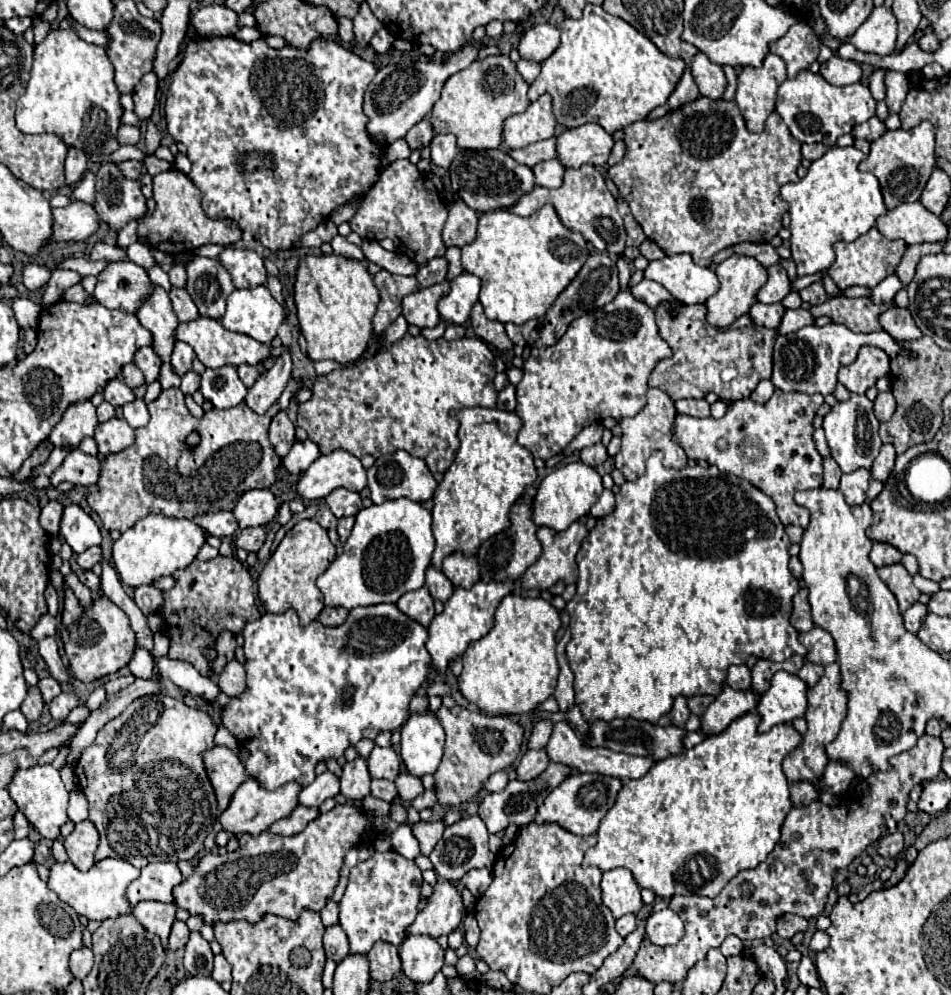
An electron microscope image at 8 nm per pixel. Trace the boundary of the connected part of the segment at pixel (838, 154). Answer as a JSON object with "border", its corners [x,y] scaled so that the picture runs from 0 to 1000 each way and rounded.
{"border":[[[876,147],[851,167],[846,179],[821,187],[821,199],[830,203],[832,259],[838,267],[838,277],[870,271],[878,263],[874,247],[880,241],[901,241],[933,213],[924,181],[916,173],[905,173],[901,169],[907,159],[910,155],[897,147]]]}

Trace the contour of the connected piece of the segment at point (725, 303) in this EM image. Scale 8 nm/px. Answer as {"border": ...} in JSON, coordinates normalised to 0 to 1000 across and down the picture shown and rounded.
{"border":[[[767,257],[764,261],[760,261],[754,271],[752,271],[754,279],[756,279],[756,291],[743,299],[741,308],[743,308],[743,324],[748,328],[754,330],[764,330],[769,328],[777,318],[785,316],[788,310],[796,304],[796,291],[807,283],[807,271],[788,257]]]}

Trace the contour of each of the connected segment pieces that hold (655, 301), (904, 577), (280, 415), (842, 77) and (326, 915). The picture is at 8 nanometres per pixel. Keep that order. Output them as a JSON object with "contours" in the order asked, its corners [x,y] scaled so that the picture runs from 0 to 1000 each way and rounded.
{"contours":[[[[674,281],[670,287],[664,289],[664,295],[666,295],[670,302],[678,304],[680,308],[685,308],[687,312],[689,312],[693,306],[703,304],[703,302],[708,302],[708,308],[714,306],[695,285],[691,285],[691,283],[687,283],[687,281]]],[[[939,567],[939,569],[928,569],[922,573],[924,581],[935,589],[935,593],[941,597],[943,605],[945,605],[945,613],[952,615],[956,609],[960,609],[966,603],[966,593],[960,587],[960,581],[956,579],[956,575],[947,569],[947,567]]],[[[293,412],[293,414],[287,418],[287,422],[285,422],[283,442],[285,442],[289,454],[291,454],[295,460],[306,452],[306,448],[308,448],[308,444],[310,444],[310,428],[308,428],[308,424],[302,420],[302,416],[300,416],[298,412]]],[[[874,56],[868,64],[863,64],[861,74],[878,86],[891,86],[905,80],[905,66],[897,60],[886,60],[880,56]]],[[[346,905],[344,909],[342,909],[342,913],[338,915],[338,927],[340,927],[340,931],[350,931],[350,929],[354,929],[354,925],[356,925],[356,909],[352,909],[350,905]]]]}

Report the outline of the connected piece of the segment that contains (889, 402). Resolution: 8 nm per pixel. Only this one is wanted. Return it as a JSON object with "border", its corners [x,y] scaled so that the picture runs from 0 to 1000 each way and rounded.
{"border":[[[924,394],[920,404],[918,404],[918,412],[920,412],[920,418],[924,424],[933,424],[939,414],[941,414],[941,400],[937,394]]]}

